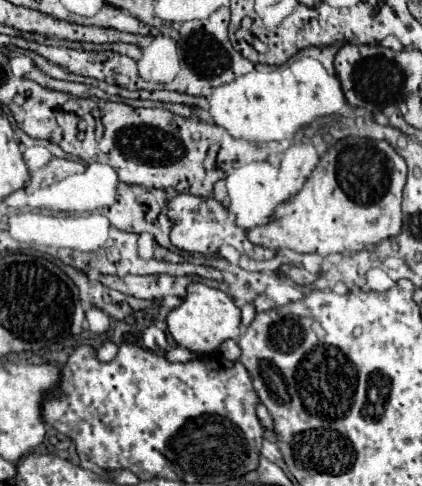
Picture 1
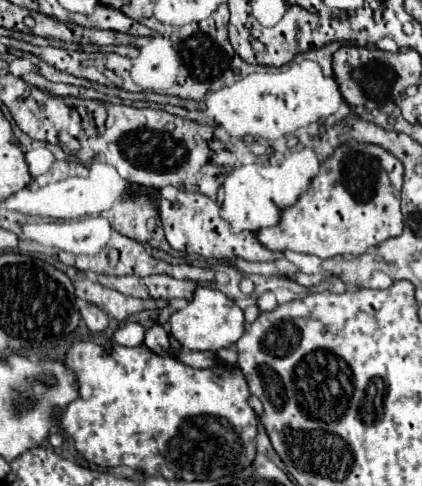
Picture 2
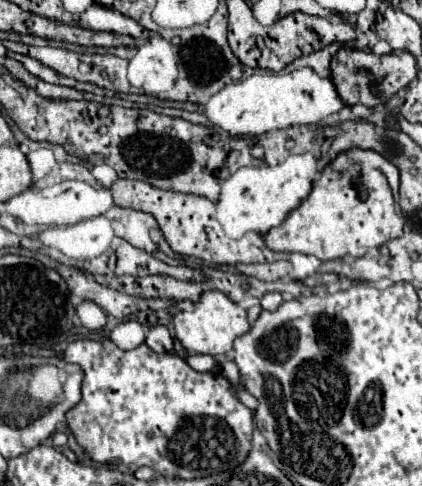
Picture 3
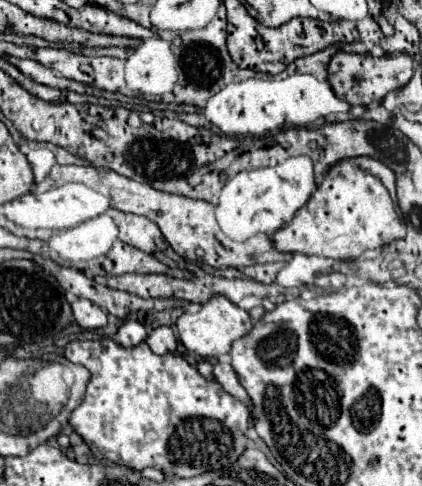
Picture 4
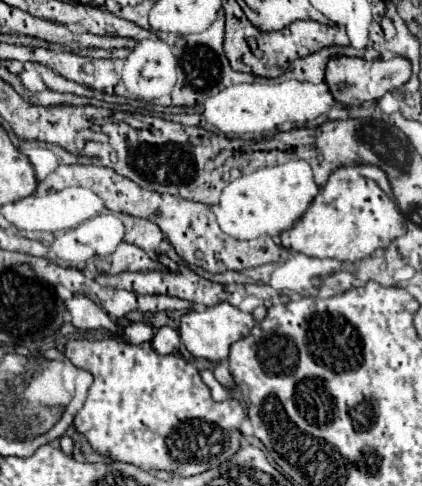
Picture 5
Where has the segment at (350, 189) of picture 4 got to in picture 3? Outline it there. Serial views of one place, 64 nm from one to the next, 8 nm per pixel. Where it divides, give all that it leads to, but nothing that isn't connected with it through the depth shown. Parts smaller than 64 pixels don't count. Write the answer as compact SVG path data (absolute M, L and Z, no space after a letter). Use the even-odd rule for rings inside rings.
M350 148L340 152L330 164L324 166L322 176L314 182L312 192L298 208L294 208L286 220L264 234L264 244L276 252L302 252L314 254L320 260L334 260L346 254L364 256L370 248L378 248L388 240L400 238L404 228L404 216L398 204L398 186L400 186L400 170L386 160L376 150Z

